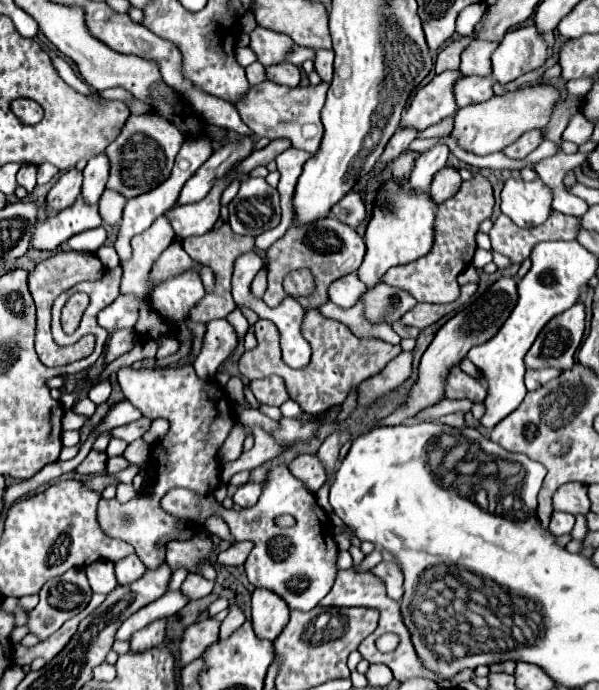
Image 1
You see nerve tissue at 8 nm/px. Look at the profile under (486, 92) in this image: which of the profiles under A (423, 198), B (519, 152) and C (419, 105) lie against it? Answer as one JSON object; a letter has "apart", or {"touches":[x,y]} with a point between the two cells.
{"A":"apart","B":"apart","C":{"touches":[453,91]}}

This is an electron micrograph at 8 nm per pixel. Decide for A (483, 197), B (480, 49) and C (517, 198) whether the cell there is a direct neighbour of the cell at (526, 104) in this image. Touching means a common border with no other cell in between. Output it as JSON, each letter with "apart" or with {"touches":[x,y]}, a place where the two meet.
{"A":"apart","B":"apart","C":"apart"}

